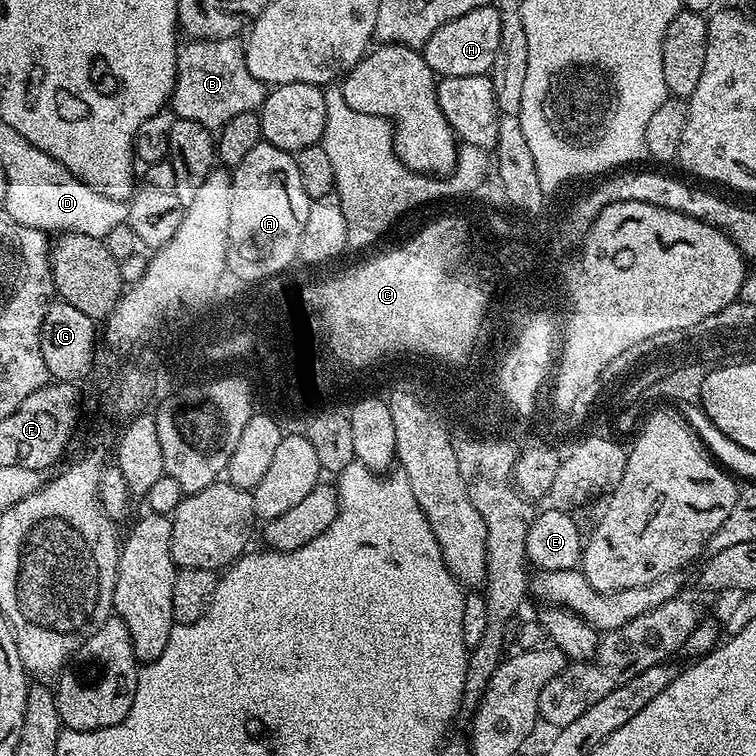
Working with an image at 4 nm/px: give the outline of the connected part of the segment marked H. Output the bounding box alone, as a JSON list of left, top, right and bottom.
[422,3,502,78]

